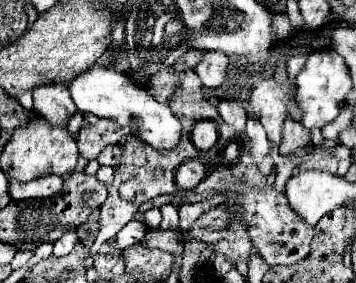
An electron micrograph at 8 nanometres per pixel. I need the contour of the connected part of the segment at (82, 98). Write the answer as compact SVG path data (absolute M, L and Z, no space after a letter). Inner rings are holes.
M92 65L88 71L68 81L66 87L82 113L94 113L96 117L110 117L116 119L118 125L130 125L130 119L136 119L132 131L138 133L142 141L160 151L172 149L180 141L180 121L168 109L168 105L158 103L146 89L140 89L138 85L128 81L128 77L116 73L114 69L108 69L104 65Z

